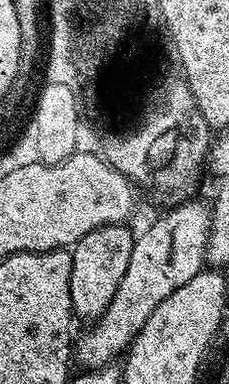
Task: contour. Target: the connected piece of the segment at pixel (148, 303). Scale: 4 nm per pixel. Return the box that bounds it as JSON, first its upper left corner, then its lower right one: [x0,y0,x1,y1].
[75,200,211,367]

